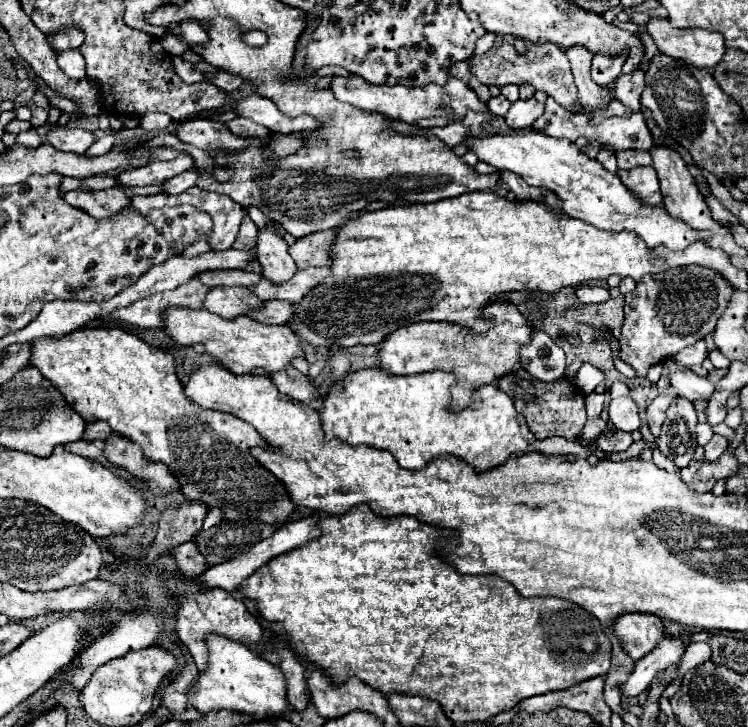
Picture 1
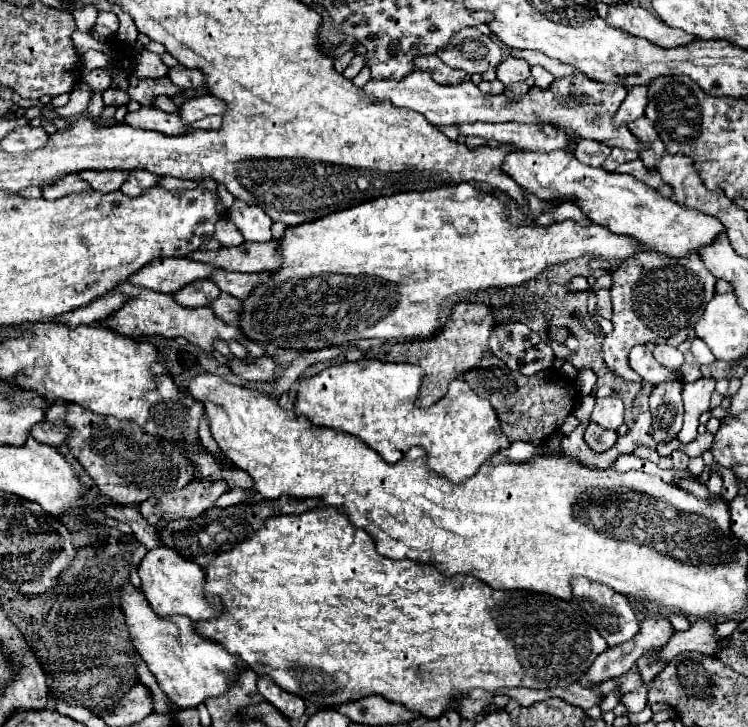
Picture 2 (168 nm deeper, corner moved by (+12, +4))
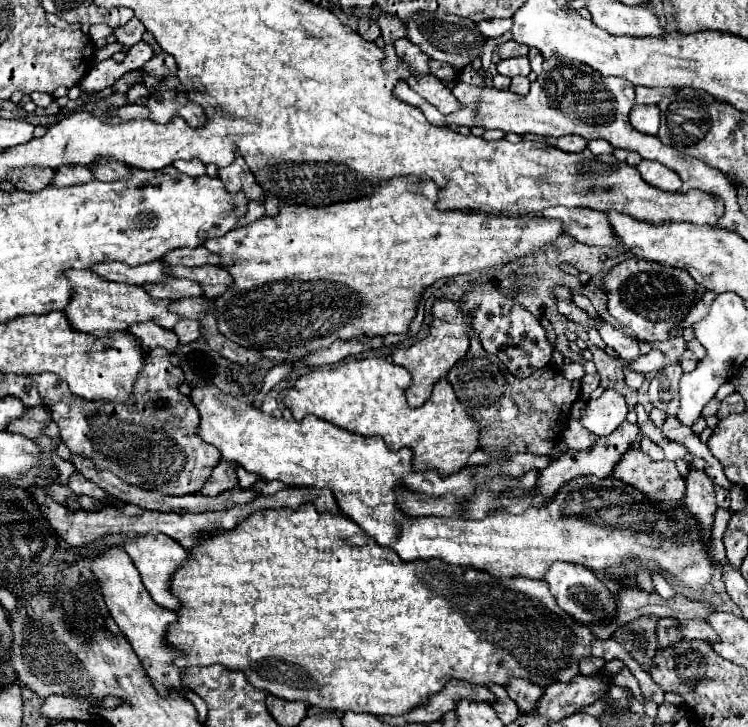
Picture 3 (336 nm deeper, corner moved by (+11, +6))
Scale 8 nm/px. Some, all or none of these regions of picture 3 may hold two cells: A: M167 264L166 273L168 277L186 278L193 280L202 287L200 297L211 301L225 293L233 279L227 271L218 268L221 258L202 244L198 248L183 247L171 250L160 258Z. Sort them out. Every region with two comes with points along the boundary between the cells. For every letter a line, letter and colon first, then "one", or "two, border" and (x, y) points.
A: two, border (168, 265), (193, 266), (217, 265)

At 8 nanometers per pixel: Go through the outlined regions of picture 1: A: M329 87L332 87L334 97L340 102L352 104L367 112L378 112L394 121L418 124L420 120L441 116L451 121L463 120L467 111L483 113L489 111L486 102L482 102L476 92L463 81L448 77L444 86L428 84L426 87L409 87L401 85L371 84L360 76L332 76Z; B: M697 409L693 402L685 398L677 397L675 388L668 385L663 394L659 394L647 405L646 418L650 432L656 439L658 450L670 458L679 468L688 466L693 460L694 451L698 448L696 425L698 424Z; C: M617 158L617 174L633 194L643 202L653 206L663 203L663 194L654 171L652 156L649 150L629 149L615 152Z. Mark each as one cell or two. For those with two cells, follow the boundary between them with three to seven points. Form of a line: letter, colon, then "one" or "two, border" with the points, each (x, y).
A: one
B: two, border (677, 398), (665, 410), (665, 417), (656, 439)
C: two, border (650, 166), (643, 165), (629, 169), (617, 169)

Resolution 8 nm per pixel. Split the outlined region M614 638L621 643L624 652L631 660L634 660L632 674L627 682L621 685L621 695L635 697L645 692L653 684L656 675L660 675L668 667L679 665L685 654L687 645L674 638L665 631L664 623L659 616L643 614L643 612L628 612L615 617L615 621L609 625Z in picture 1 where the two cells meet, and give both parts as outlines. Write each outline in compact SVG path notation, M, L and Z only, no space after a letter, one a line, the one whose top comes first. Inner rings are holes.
M643 612L620 614L609 628L634 663L652 652L665 633L664 623L659 616Z
M665 631L656 648L635 663L627 682L621 685L621 695L635 697L647 691L656 675L668 667L679 665L686 647L683 640Z

